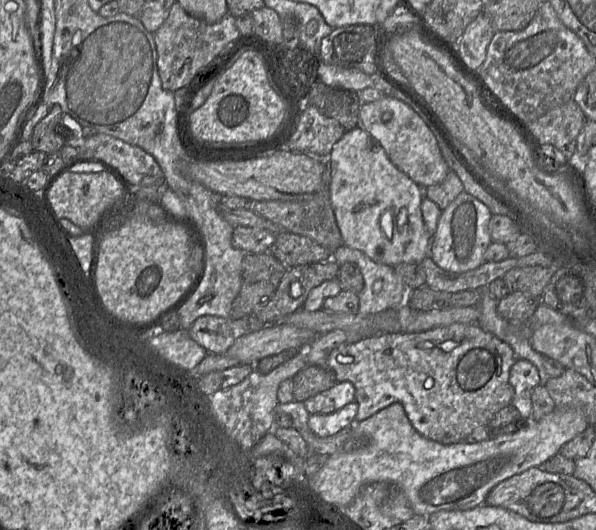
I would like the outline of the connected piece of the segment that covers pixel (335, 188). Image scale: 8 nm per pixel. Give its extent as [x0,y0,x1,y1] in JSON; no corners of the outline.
[328,127,432,267]

